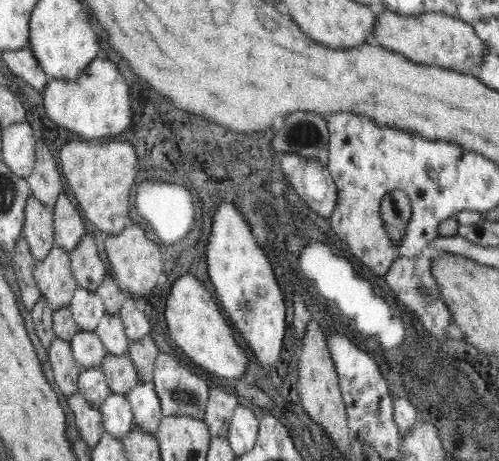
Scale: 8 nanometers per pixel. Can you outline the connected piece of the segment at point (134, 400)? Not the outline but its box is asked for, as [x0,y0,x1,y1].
[125,380,163,434]

